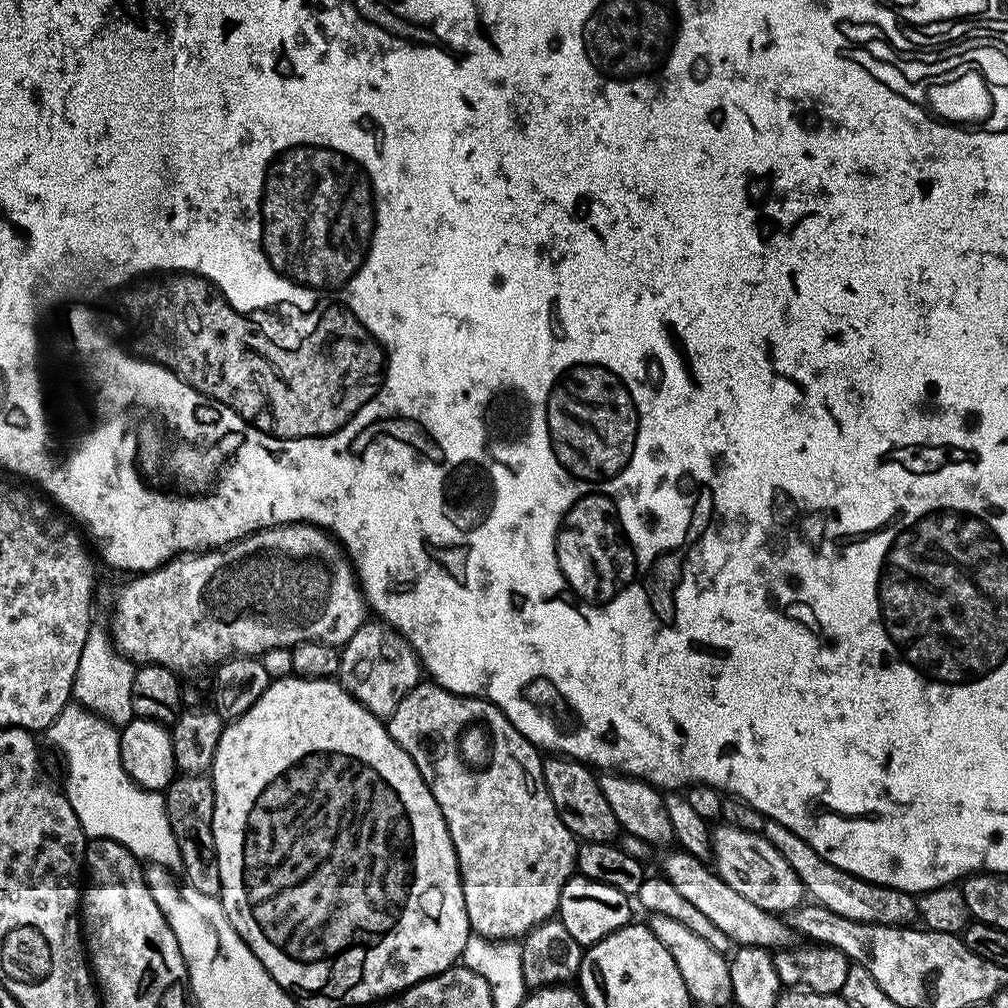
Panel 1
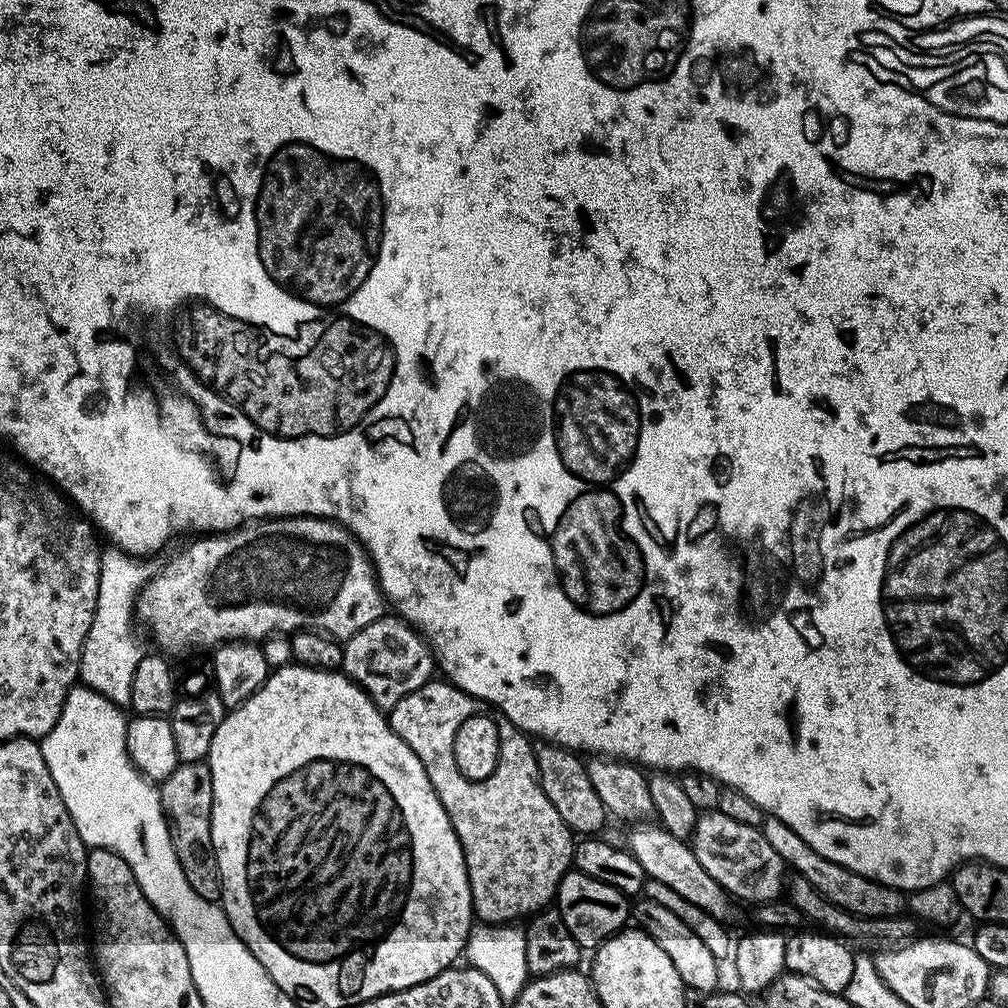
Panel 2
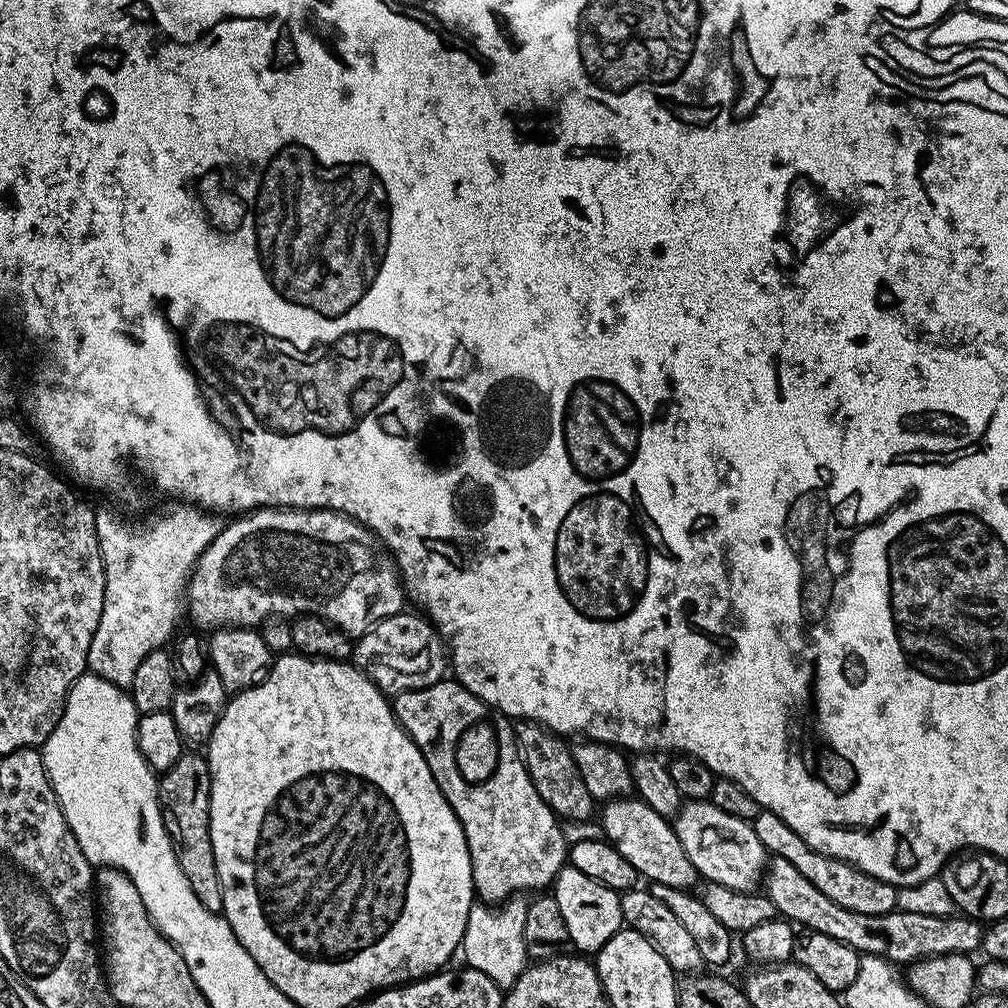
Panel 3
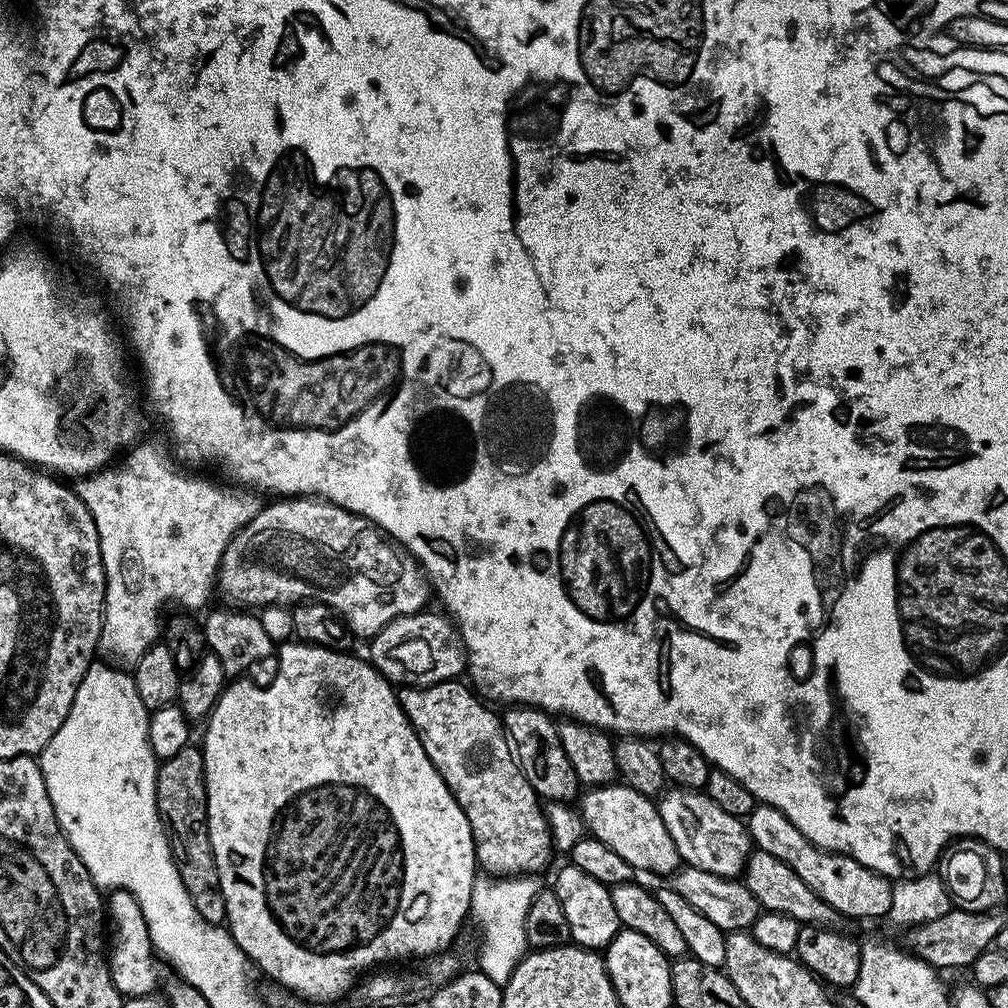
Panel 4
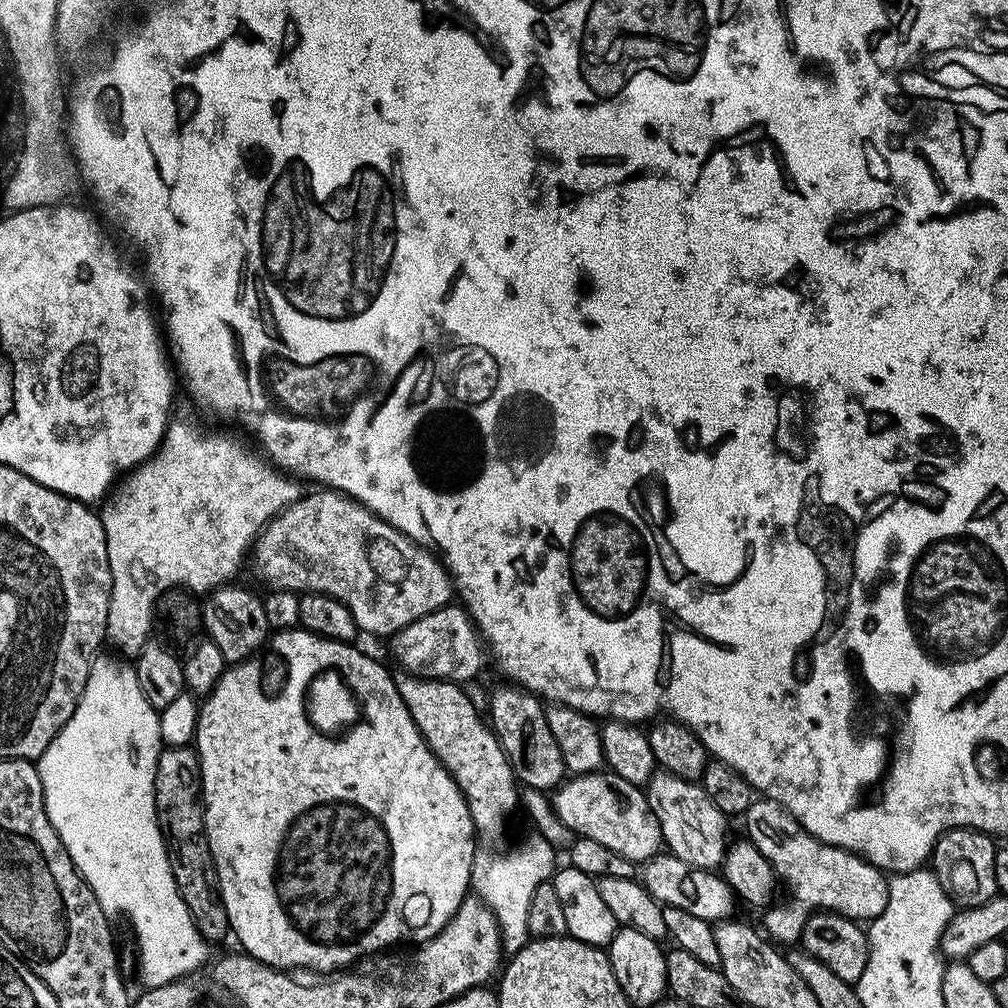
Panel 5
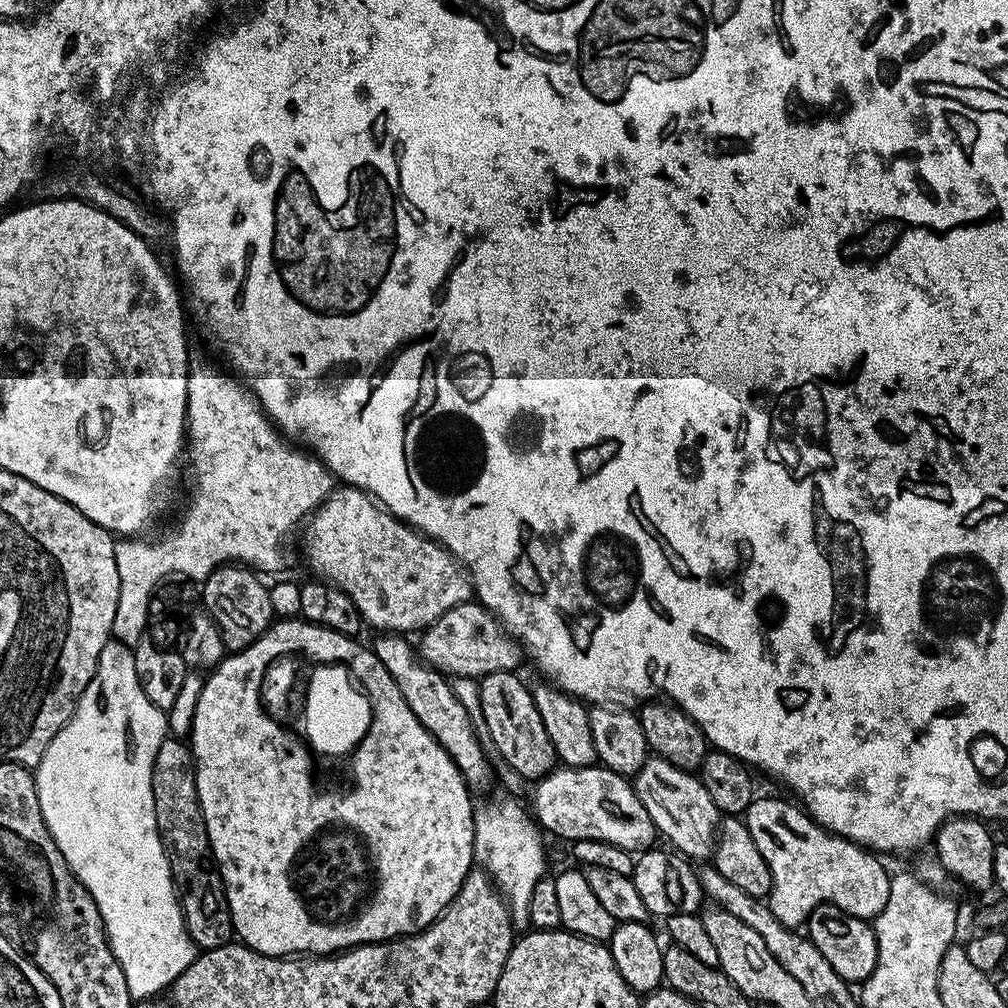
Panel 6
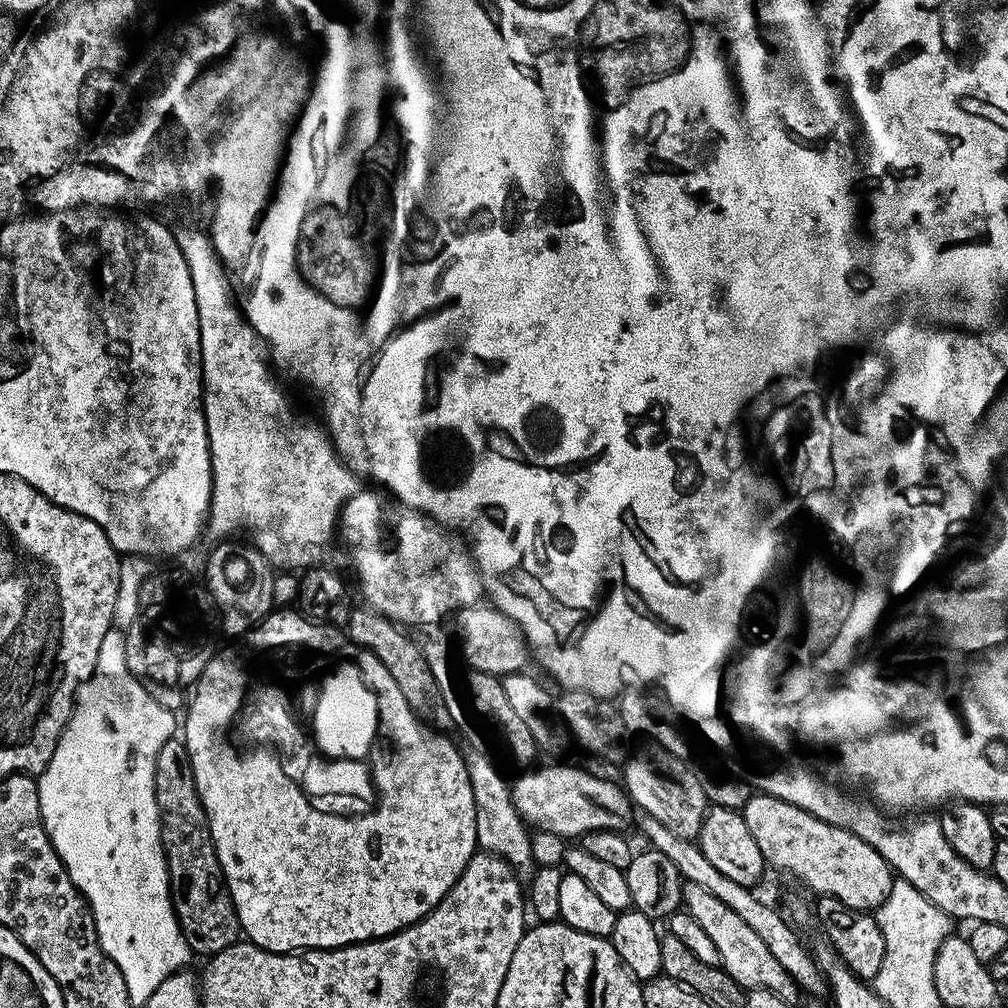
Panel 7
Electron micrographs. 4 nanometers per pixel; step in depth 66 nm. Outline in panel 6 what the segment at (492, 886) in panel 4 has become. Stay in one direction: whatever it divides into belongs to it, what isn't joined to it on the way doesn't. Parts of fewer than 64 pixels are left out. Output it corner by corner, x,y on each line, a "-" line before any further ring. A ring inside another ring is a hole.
501,798
492,800
475,809
474,846
472,859
492,877
493,884
500,890
512,915
512,927
524,930
529,927
530,897
534,886
549,871
548,856
544,853
545,833
538,827
531,811
524,808
519,799

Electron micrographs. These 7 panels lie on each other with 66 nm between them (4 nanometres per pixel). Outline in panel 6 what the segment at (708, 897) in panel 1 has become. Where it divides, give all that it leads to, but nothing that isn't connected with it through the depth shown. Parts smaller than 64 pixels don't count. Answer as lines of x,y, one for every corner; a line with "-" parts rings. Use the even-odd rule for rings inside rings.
557,766
541,780
535,781
530,792
530,811
545,833
553,832
567,842
597,840
610,842
622,850
639,854
651,849
658,833
646,806
638,798
629,777
619,776
603,766
565,768

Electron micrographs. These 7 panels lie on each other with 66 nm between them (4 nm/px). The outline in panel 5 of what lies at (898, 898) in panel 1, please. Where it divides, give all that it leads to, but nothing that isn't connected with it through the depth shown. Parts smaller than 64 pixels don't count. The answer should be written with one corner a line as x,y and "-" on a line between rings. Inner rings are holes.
767,798
753,799
750,810
742,817
742,823
748,827
747,839
751,840
754,846
758,846
758,850
776,871
777,877
783,883
784,880
788,883
788,888
798,903
809,904
809,909
812,910
831,910
857,922
874,921
878,914
882,914
882,910
886,910
889,877
863,856
848,852
845,848
835,848
811,836
780,804

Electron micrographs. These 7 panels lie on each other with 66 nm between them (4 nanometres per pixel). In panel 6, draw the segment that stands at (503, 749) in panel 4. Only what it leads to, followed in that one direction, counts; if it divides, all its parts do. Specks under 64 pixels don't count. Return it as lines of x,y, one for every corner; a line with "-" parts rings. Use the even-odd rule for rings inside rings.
380,634
376,641
371,641
370,647
373,654
390,670
390,678
402,690
402,698
414,710
414,718
422,722
422,726
432,737
438,741
450,754
450,758
458,766
458,770
464,776
469,785
484,784
490,780
490,769
486,750
476,738
476,731
458,698
454,698
454,690
444,673
428,667
418,659
415,647
407,644
405,637
400,634

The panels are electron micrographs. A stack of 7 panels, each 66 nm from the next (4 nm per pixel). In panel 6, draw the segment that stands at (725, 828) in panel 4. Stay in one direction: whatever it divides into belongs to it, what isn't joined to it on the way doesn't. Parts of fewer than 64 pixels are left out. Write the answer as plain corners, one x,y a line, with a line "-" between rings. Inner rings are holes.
649,758
634,777
634,787
646,814
654,822
657,833
669,840
671,847
689,861
704,860
713,855
718,831
718,821
722,813
710,802
706,786
691,772
683,772
670,762
659,758

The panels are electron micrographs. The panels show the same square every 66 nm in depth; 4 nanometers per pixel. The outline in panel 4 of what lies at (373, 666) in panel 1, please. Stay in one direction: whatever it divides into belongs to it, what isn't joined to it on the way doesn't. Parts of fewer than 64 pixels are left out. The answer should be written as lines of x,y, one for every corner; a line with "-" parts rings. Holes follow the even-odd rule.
425,610
394,618
377,636
371,637
367,659
393,686
429,688
443,680
463,677
466,672
464,642
455,624
443,611

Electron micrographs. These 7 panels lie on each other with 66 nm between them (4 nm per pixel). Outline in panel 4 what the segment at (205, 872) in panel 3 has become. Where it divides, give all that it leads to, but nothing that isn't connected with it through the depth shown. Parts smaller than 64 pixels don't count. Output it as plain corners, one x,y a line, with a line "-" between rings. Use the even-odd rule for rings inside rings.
199,747
183,748
174,754
174,758
159,761
156,770
156,812
168,835
172,860
182,878
182,886
186,886
186,894
190,894
190,902
194,902
194,910
198,910
206,922
223,925
226,920
226,898
218,878
214,846
210,846
204,753

